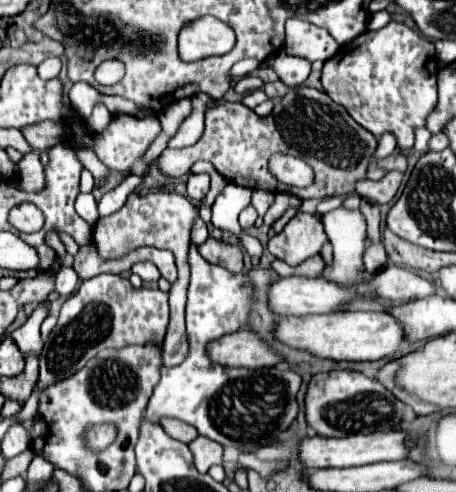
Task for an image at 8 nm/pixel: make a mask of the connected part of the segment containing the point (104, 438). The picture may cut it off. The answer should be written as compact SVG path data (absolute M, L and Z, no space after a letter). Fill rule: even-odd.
M97 425L87 433L87 443L91 449L105 449L115 439L115 427L111 425Z

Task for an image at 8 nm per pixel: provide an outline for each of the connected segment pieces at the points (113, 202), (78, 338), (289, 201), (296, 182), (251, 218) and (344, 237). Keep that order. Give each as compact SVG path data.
M129 175L125 181L121 181L113 191L105 193L99 201L99 217L107 217L111 213L115 213L117 209L121 209L127 201L127 197L135 191L135 187L141 183L141 177L137 175Z
M97 275L97 277L85 279L81 283L81 287L63 303L59 321L57 321L55 329L51 331L49 339L45 341L45 347L39 357L37 389L43 389L43 385L55 385L55 381L63 381L63 379L75 375L101 349L123 349L127 345L147 345L147 343L161 345L167 323L169 323L167 293L163 293L159 289L151 289L151 287L133 289L129 279L123 275Z
M277 193L275 195L275 201L273 205L269 207L269 211L265 213L265 221L277 221L287 209L297 209L302 205L302 200L295 195L289 195L289 193Z
M277 155L273 161L271 161L271 169L273 175L283 181L285 185L293 185L293 187L307 187L311 185L313 181L313 173L311 173L311 167L303 161L303 159L297 159L297 157L285 157L285 155Z
M249 205L249 207L247 207L247 209L243 209L243 211L241 211L241 215L239 215L239 223L241 223L241 229L245 231L245 229L253 227L255 219L257 219L257 213L255 213L255 209Z
M339 207L335 211L329 211L321 217L321 221L325 223L325 233L333 245L333 267L325 267L323 269L323 277L325 279L333 279L337 281L339 285L355 285L355 283L361 283L361 281L367 281L371 279L369 273L361 273L363 269L363 261L361 261L361 255L365 251L365 237L367 237L367 231L365 231L365 217L359 209L351 211L351 209L345 209L345 207Z

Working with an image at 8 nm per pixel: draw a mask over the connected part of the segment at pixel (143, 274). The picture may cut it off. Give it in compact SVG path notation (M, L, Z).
M137 261L131 267L131 273L137 273L143 281L157 281L161 277L159 269L155 269L155 265L151 265L149 261Z

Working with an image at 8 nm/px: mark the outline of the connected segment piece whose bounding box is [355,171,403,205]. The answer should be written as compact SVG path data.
M391 171L379 181L363 179L363 181L357 181L355 193L361 197L375 199L380 205L387 204L395 197L395 193L401 185L401 179L403 179L403 173L399 173L399 171Z

